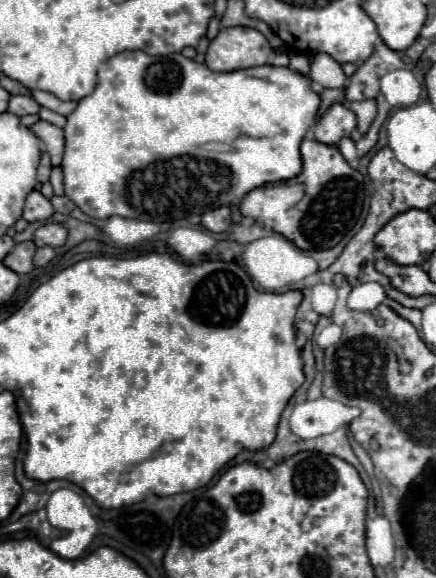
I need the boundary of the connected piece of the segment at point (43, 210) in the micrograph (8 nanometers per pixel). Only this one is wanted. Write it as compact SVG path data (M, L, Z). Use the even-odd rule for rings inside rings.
M32 191L26 199L24 207L24 219L26 221L46 221L54 215L50 199L46 199L40 191Z

